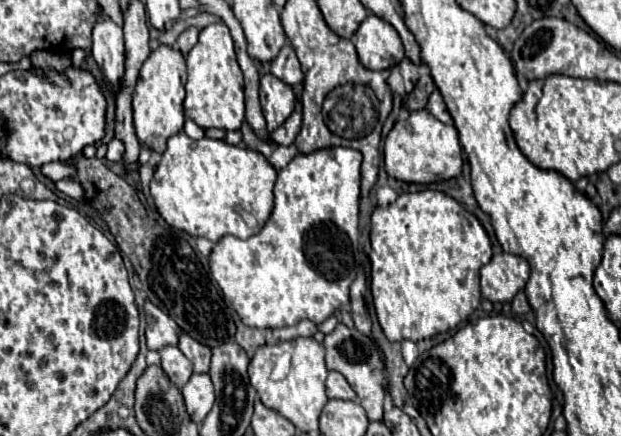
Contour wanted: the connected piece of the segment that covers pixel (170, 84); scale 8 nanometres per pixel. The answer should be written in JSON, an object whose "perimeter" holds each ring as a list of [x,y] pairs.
{"perimeter":[[[161,44],[145,60],[139,72],[135,94],[133,94],[133,126],[141,146],[147,146],[149,150],[163,154],[167,138],[183,130],[185,82],[187,82],[185,58],[177,48]]]}

